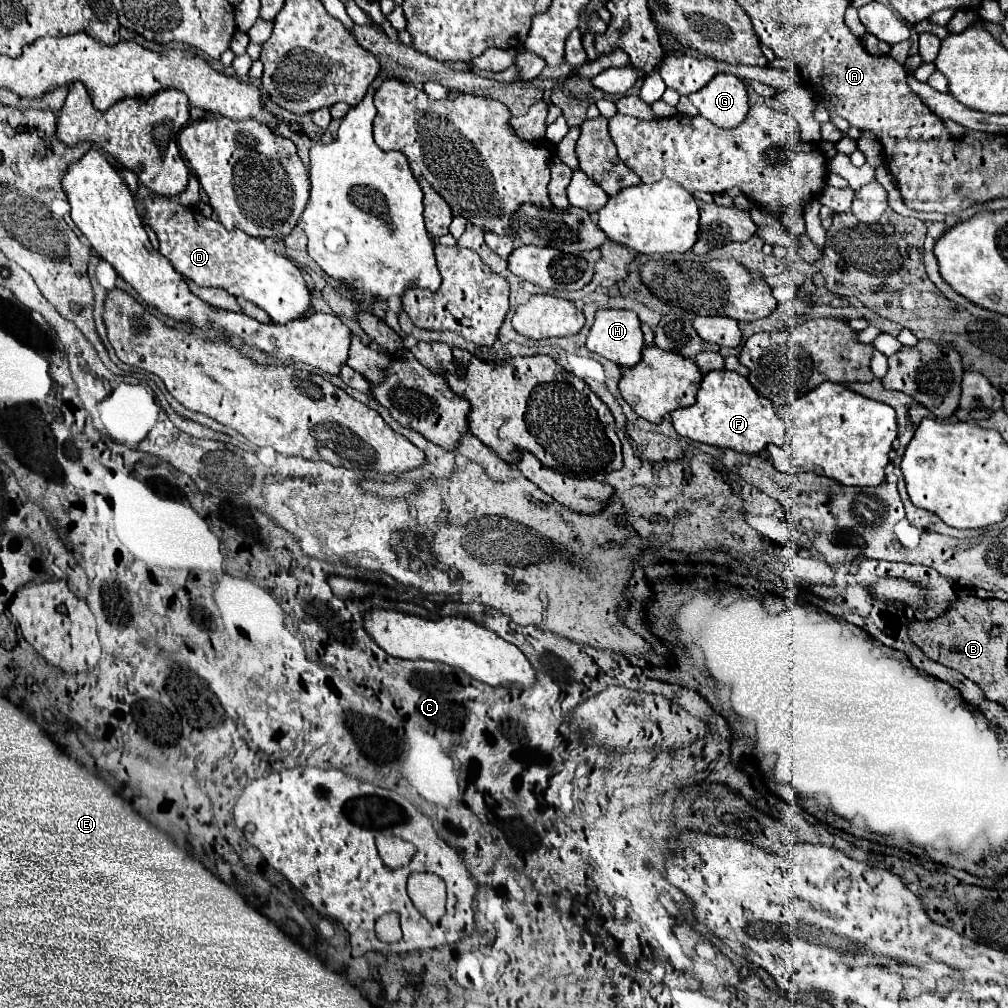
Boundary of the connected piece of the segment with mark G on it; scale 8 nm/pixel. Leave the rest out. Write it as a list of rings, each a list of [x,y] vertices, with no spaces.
[[[718,73],[708,85],[704,85],[700,91],[692,93],[690,95],[690,101],[692,105],[700,111],[700,117],[708,119],[710,123],[714,123],[716,127],[722,127],[722,129],[730,129],[730,127],[738,127],[742,123],[742,119],[746,117],[748,113],[748,95],[746,95],[746,85],[730,75],[730,73]]]

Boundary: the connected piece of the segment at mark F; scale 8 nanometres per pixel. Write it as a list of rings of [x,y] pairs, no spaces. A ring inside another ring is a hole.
[[[710,371],[704,375],[696,403],[670,413],[678,435],[714,447],[736,449],[738,453],[760,453],[767,445],[784,445],[784,421],[776,417],[772,401],[758,395],[746,377],[734,371]]]

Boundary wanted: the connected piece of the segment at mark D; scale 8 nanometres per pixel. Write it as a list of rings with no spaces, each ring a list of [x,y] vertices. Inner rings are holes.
[[[164,197],[144,201],[150,227],[160,241],[160,253],[170,259],[178,273],[192,279],[200,287],[220,287],[234,297],[244,297],[262,307],[276,325],[302,319],[312,309],[310,289],[302,271],[286,257],[270,251],[262,239],[242,229],[228,231],[220,221],[200,215],[200,211],[182,207]]]

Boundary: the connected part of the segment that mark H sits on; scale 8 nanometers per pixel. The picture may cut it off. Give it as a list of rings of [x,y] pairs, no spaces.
[[[628,309],[596,311],[586,347],[620,367],[636,365],[642,359],[644,347],[638,315]]]

